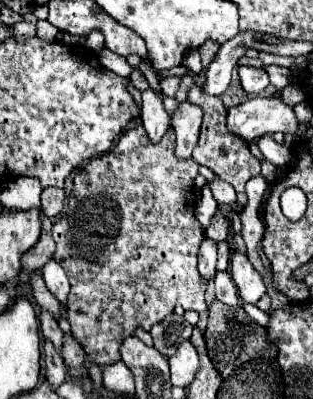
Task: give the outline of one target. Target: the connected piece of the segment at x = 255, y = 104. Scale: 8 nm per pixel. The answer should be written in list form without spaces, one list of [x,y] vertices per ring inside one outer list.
[[[255,96],[247,102],[229,108],[227,126],[245,142],[273,132],[297,132],[297,118],[293,106],[285,104],[281,96]]]

